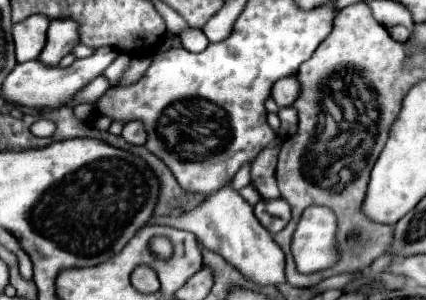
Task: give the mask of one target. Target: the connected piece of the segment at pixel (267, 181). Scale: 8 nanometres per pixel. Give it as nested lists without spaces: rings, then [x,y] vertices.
[[[274,139],[262,153],[252,161],[252,185],[258,189],[258,193],[264,199],[276,199],[280,197],[278,185],[276,185],[276,159],[280,153],[280,139]]]

